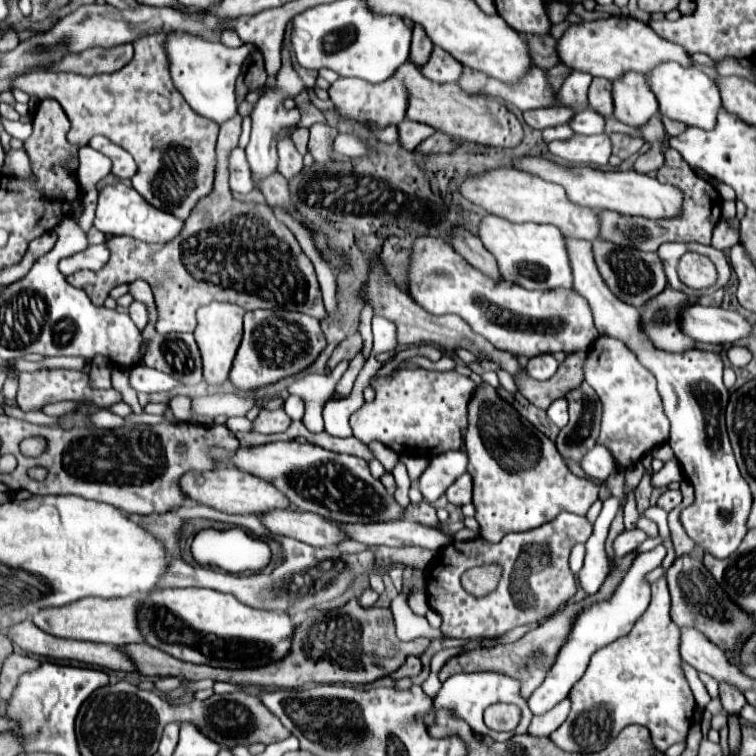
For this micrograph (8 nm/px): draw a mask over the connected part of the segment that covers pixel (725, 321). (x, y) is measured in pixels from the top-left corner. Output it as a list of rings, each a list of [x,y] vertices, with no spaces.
[[[690,304],[682,312],[682,332],[702,344],[726,344],[748,336],[750,322],[738,312],[730,312],[716,306]]]

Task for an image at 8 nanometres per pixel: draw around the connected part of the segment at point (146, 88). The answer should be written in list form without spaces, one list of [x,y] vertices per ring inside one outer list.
[[[166,34],[138,38],[132,62],[118,72],[90,78],[70,72],[32,72],[14,80],[14,90],[18,88],[38,100],[58,100],[72,122],[70,144],[84,146],[92,136],[102,134],[130,152],[138,164],[134,190],[152,206],[186,220],[194,204],[212,190],[218,124],[194,112],[176,92],[162,48],[164,40]]]

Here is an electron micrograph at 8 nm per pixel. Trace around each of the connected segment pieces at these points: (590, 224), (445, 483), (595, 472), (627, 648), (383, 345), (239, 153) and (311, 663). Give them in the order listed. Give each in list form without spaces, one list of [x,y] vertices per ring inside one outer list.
[[[492,168],[478,176],[466,176],[466,180],[460,184],[460,194],[466,196],[466,200],[486,208],[486,212],[506,218],[510,222],[552,224],[572,238],[582,238],[590,242],[598,238],[600,222],[594,210],[572,204],[566,198],[566,192],[562,186],[544,182],[542,178],[532,176],[528,172],[518,172],[514,168]]]
[[[450,450],[444,454],[438,454],[436,458],[430,460],[428,468],[420,476],[420,492],[426,502],[438,500],[446,488],[466,472],[468,466],[468,456],[464,450]]]
[[[598,444],[596,448],[592,448],[592,450],[584,456],[584,460],[582,460],[582,470],[584,470],[588,476],[600,478],[600,480],[606,480],[606,478],[612,474],[614,468],[616,468],[616,464],[614,464],[610,452],[608,452],[602,444]]]
[[[660,578],[652,584],[652,602],[632,632],[592,656],[588,670],[568,694],[572,702],[570,714],[566,722],[550,734],[550,740],[564,752],[598,752],[606,748],[624,726],[642,724],[650,730],[652,744],[660,752],[684,742],[696,702],[682,672],[678,636],[680,628],[670,618],[666,578]]]
[[[374,316],[372,320],[372,332],[374,332],[374,348],[372,354],[380,354],[380,352],[388,352],[396,348],[396,326],[380,316]]]
[[[234,148],[228,156],[228,170],[230,170],[230,188],[234,194],[248,194],[254,188],[250,178],[250,166],[242,148]]]
[[[350,600],[348,604],[334,608],[334,610],[308,610],[308,618],[304,618],[302,624],[296,626],[292,636],[292,648],[290,656],[284,656],[282,660],[276,660],[274,664],[266,664],[262,668],[246,668],[246,670],[224,670],[224,668],[210,668],[210,666],[198,666],[190,662],[182,662],[178,658],[172,658],[170,654],[150,648],[148,644],[130,644],[120,646],[130,660],[134,660],[134,666],[144,676],[178,676],[186,680],[202,680],[212,678],[220,682],[250,682],[250,684],[264,684],[264,686],[278,686],[278,688],[298,688],[304,684],[370,684],[372,680],[378,680],[386,674],[392,674],[398,670],[404,660],[410,654],[416,654],[418,644],[424,638],[402,642],[396,636],[394,618],[390,608],[362,608],[356,600]]]

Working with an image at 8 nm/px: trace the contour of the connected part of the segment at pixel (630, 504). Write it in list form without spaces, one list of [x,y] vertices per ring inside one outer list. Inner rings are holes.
[[[630,490],[630,492],[628,492],[628,496],[626,496],[626,506],[624,506],[624,524],[626,524],[626,528],[628,528],[628,530],[636,526],[638,516],[640,516],[640,512],[638,512],[638,508],[636,508],[634,490]]]

